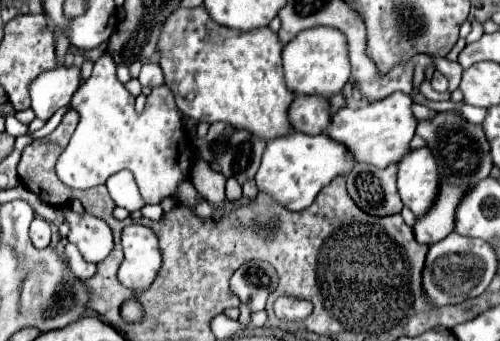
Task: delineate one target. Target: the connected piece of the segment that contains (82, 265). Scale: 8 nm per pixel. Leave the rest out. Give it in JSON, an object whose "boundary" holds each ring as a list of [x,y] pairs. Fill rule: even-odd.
{"boundary":[[[67,244],[67,246],[65,246],[65,254],[63,254],[63,256],[65,256],[67,264],[69,264],[69,270],[71,270],[77,278],[85,280],[85,278],[93,276],[93,272],[95,272],[95,264],[85,262],[83,256],[79,254],[79,250],[77,250],[73,244]]]}

